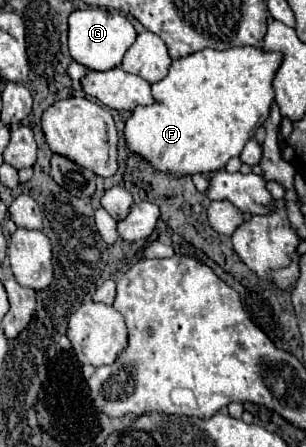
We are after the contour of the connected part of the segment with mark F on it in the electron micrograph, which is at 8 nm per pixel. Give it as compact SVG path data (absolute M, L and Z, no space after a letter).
M231 47L227 51L203 49L183 59L175 59L167 77L151 85L155 103L135 107L131 117L125 121L125 141L129 151L141 155L141 159L147 161L155 171L171 173L175 177L195 173L209 175L223 169L231 157L241 155L245 143L253 137L255 125L265 123L275 97L271 81L279 69L279 63L279 53L267 53L259 47Z

